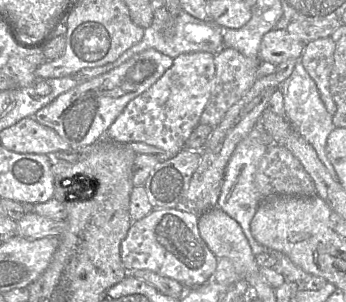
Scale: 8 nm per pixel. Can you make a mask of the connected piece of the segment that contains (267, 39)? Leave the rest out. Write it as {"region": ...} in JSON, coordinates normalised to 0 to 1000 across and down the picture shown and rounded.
{"region":[[[789,96],[772,106],[751,142],[746,192],[798,219],[832,195],[867,195],[882,149],[827,96]]]}

